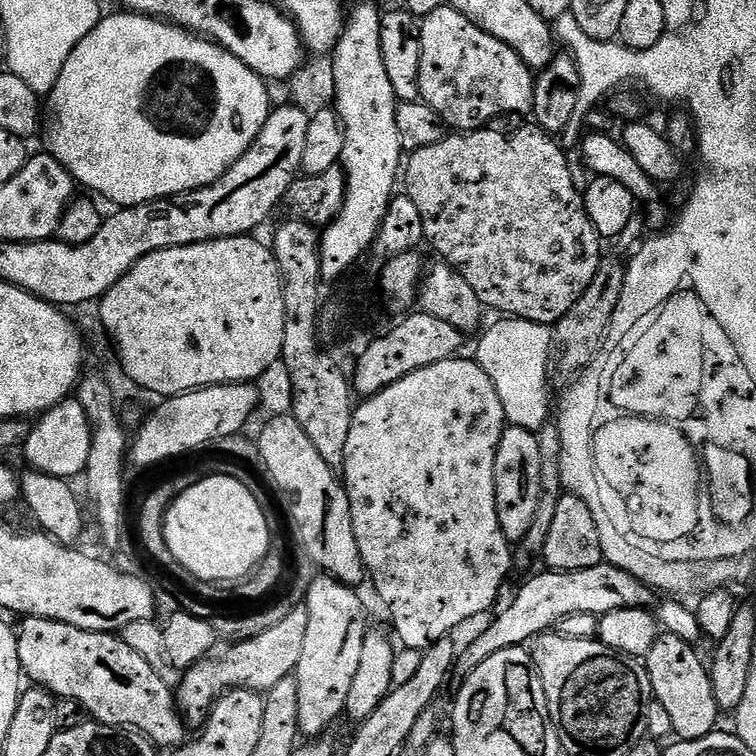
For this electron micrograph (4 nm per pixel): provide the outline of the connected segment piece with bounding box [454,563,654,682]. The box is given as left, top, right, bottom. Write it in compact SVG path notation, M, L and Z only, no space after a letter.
M602 563L569 572L543 571L530 577L524 585L519 585L513 604L506 610L496 612L491 617L493 620L465 648L459 649L454 665L457 681L463 682L467 676L474 674L474 670L478 670L478 666L482 666L486 658L494 658L494 654L502 650L527 645L535 641L536 637L551 633L571 615L588 614L601 617L610 614L610 610L648 608L654 597L651 588L626 570L612 564Z

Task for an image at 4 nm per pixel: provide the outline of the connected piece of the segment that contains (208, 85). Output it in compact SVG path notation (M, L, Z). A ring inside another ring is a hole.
M120 10L117 16L108 16L99 21L82 42L66 58L62 74L54 90L46 97L46 123L42 128L42 137L48 143L47 155L53 156L64 169L71 174L77 185L89 188L97 197L105 196L112 206L133 208L136 204L145 204L151 200L163 200L165 196L181 196L183 192L192 192L195 188L204 188L213 184L258 138L262 126L270 111L270 88L263 76L258 75L250 66L246 66L234 54L221 48L219 44L178 28L167 20L156 20L153 16L137 16L135 12Z

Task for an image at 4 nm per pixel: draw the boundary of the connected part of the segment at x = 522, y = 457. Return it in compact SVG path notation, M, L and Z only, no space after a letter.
M505 427L498 442L498 454L494 462L494 490L498 506L498 526L510 542L522 541L533 525L537 513L541 481L541 455L539 438L530 428Z

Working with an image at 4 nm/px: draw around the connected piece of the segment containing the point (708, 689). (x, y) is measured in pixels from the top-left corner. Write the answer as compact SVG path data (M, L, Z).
M661 634L646 657L653 697L666 706L672 731L680 740L697 740L717 731L716 716L721 715L720 707L714 702L714 686L709 669L692 648L695 647L689 641Z

